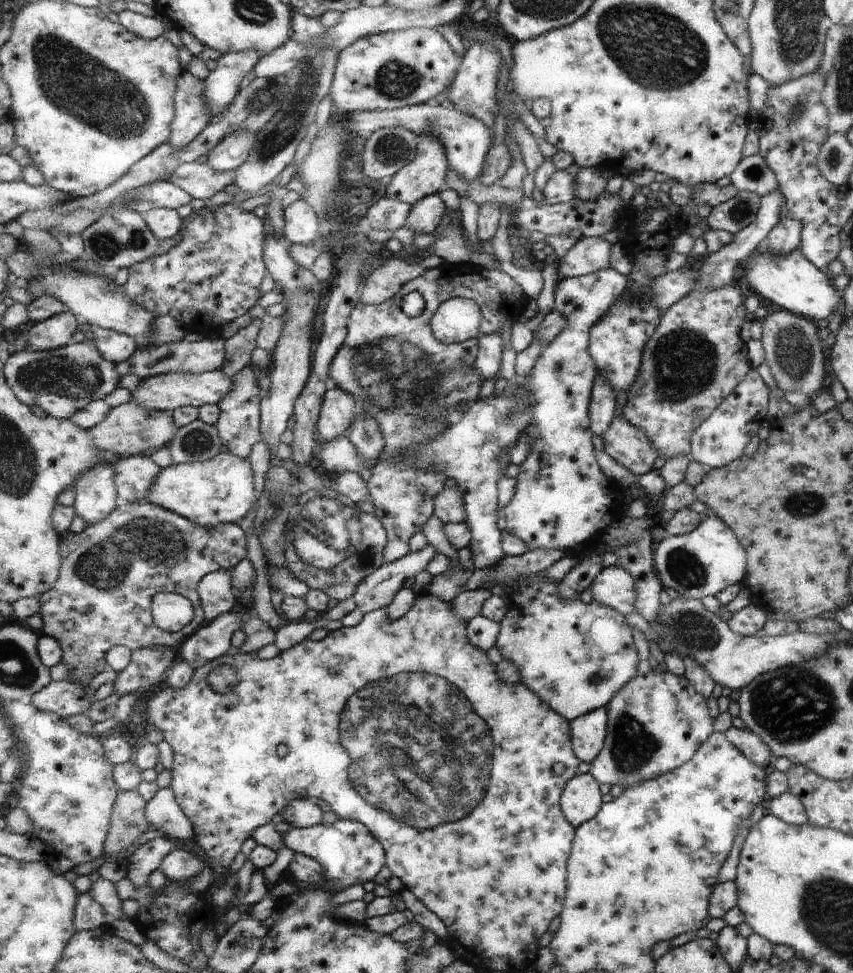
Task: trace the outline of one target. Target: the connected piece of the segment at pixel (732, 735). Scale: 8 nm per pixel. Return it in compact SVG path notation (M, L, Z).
M729 727L722 732L725 739L738 749L750 761L756 765L765 766L767 760L771 760L769 749L761 742L761 739L752 733L749 729L738 729L737 727Z

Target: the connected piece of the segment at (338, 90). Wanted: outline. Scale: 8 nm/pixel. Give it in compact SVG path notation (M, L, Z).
M413 27L410 29L400 30L400 31L387 31L384 33L379 33L376 35L366 36L357 39L352 45L344 48L340 52L340 57L338 60L338 65L336 66L335 76L333 84L331 85L330 98L331 98L331 116L336 115L349 115L355 111L384 111L384 110L395 110L402 109L411 105L420 105L429 102L431 98L435 98L437 94L441 94L445 90L445 86L451 86L452 82L456 79L457 73L462 67L462 62L464 61L465 53L462 55L457 55L457 52L453 50L453 46L443 38L441 33L437 32L436 29L431 27Z

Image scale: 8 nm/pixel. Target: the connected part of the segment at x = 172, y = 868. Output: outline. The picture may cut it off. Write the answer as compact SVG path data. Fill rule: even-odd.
M175 849L163 860L160 870L172 881L189 881L207 866L205 860L188 852L187 849Z

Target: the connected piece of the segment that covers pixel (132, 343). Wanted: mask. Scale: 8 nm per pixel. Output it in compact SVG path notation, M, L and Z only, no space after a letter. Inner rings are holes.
M95 326L91 327L91 332L100 353L109 362L119 364L128 361L139 348L137 340L127 333Z

